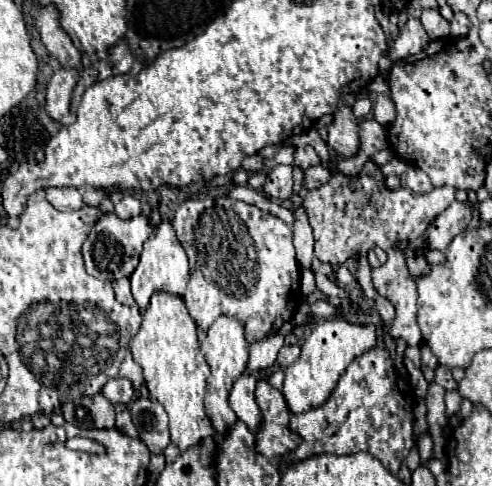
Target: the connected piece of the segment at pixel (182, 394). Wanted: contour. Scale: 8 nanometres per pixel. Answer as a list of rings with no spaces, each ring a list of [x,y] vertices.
[[[153,293],[147,309],[143,311],[143,323],[137,335],[131,339],[133,359],[141,365],[147,389],[153,399],[165,407],[169,415],[171,441],[181,449],[197,445],[211,435],[211,421],[205,415],[203,397],[209,377],[209,365],[199,349],[197,325],[187,313],[185,301],[171,293]]]

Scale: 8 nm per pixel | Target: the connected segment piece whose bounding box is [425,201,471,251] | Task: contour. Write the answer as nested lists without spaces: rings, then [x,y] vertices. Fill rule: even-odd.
[[[453,201],[427,229],[425,245],[427,249],[439,249],[443,251],[455,235],[459,235],[471,221],[471,209],[467,203]]]

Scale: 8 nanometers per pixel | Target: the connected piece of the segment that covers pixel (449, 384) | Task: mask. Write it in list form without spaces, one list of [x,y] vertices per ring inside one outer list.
[[[439,365],[439,367],[435,369],[435,383],[441,385],[441,387],[445,387],[447,391],[457,389],[457,383],[455,383],[455,379],[453,379],[453,375],[451,375],[451,369],[445,367],[445,365]]]

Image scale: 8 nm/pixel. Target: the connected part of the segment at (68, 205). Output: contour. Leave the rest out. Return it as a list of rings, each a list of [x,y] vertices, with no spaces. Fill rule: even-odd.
[[[49,187],[45,189],[45,193],[47,201],[59,211],[75,211],[85,205],[81,191],[75,187]]]

